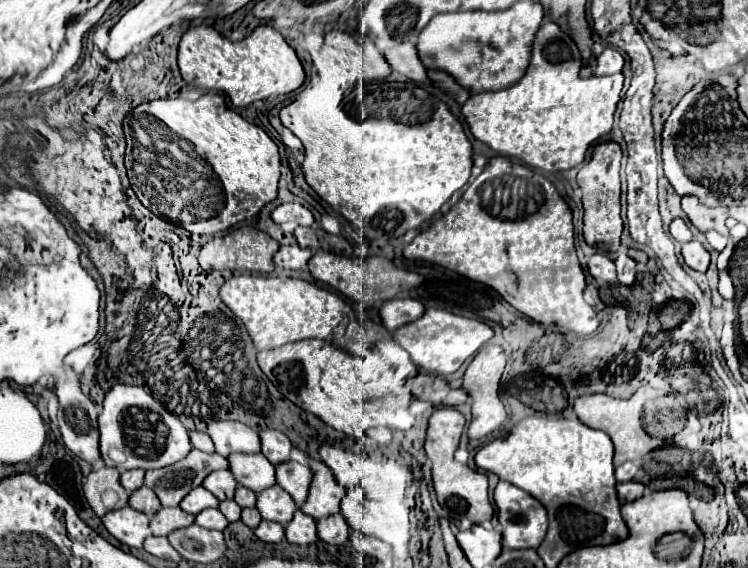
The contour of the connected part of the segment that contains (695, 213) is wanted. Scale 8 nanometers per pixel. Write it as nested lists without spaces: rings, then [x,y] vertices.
[[[684,197],[682,199],[682,209],[688,215],[688,219],[692,221],[692,225],[698,231],[702,231],[702,233],[708,233],[708,231],[720,231],[720,233],[724,233],[728,229],[726,227],[728,207],[710,209],[710,207],[700,205],[696,197]]]

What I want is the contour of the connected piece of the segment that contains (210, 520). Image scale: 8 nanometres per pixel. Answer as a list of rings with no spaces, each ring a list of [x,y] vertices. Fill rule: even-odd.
[[[206,509],[206,511],[198,513],[196,515],[196,523],[200,527],[204,527],[204,529],[220,529],[220,531],[224,531],[226,525],[228,525],[226,517],[218,509]]]

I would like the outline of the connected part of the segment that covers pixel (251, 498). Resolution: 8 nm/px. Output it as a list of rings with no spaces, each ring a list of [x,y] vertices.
[[[238,487],[236,495],[234,495],[234,501],[240,507],[254,507],[256,505],[256,493],[250,491],[250,489],[246,489],[246,487]]]

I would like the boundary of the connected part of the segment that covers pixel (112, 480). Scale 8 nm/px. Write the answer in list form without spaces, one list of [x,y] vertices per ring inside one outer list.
[[[100,467],[86,477],[84,495],[98,517],[104,517],[112,509],[128,505],[130,493],[120,483],[120,471],[112,467]]]

